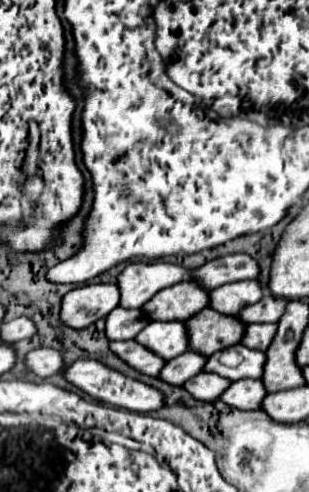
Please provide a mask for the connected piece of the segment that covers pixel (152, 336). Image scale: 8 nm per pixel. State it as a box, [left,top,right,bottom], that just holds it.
[134,323,188,361]

